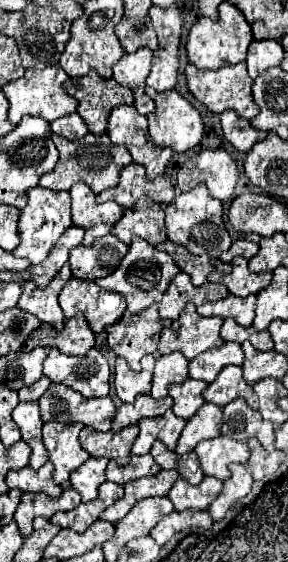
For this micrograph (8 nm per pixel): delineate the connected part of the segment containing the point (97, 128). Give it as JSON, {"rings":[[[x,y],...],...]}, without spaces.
{"rings":[[[89,70],[89,74],[81,78],[69,78],[65,82],[65,90],[69,94],[77,92],[77,112],[89,126],[91,134],[105,132],[107,118],[115,106],[133,104],[129,88],[123,88],[113,78],[103,80],[95,70]]]}

